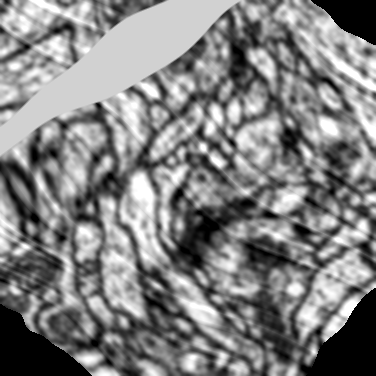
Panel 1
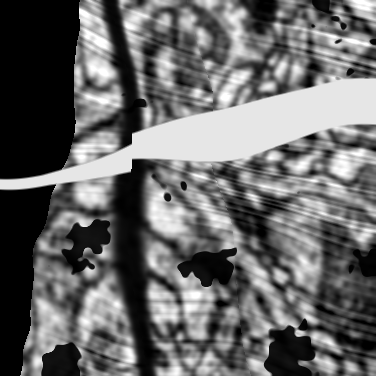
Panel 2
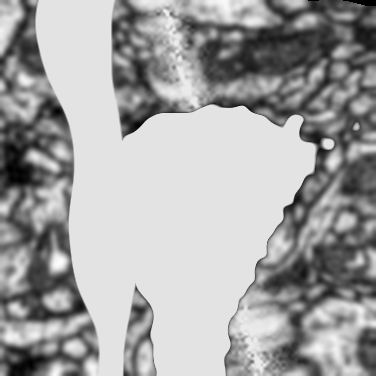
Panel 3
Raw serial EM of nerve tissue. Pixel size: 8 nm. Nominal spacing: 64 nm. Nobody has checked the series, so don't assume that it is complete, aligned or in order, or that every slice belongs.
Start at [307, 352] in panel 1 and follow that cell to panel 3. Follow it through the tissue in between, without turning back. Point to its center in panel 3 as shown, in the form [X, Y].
[293, 2]

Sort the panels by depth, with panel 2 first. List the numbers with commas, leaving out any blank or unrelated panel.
2, 3, 1

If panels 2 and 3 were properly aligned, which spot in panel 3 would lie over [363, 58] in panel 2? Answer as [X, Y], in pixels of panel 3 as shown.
[25, 61]

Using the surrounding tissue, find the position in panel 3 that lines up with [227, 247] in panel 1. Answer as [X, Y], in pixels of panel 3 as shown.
[224, 89]

